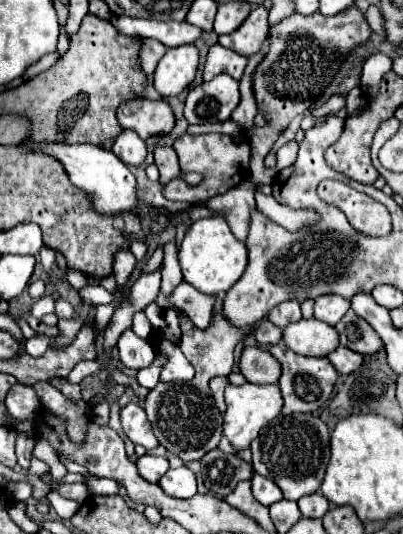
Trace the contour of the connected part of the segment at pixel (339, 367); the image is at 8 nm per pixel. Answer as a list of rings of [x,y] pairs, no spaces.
[[[339,346],[327,358],[335,366],[335,370],[341,372],[341,374],[351,374],[351,372],[355,372],[363,364],[363,356],[359,352],[353,352],[353,350],[345,348],[345,346]]]

